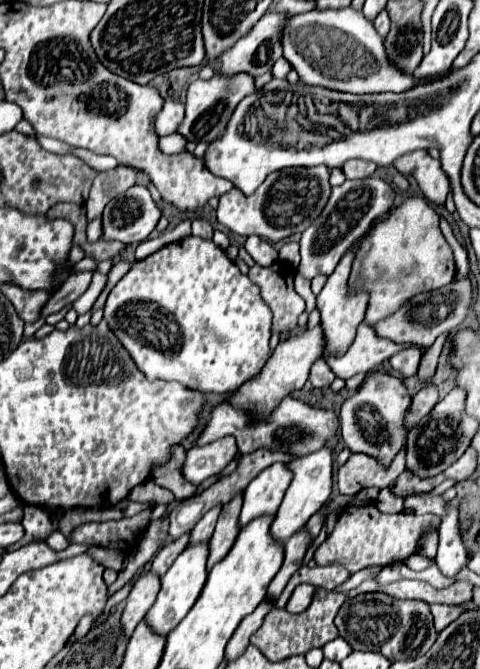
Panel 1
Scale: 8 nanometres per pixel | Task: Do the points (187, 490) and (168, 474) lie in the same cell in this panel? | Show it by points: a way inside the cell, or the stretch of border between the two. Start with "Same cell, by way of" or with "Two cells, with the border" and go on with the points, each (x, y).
Same cell, by way of (175, 486)

